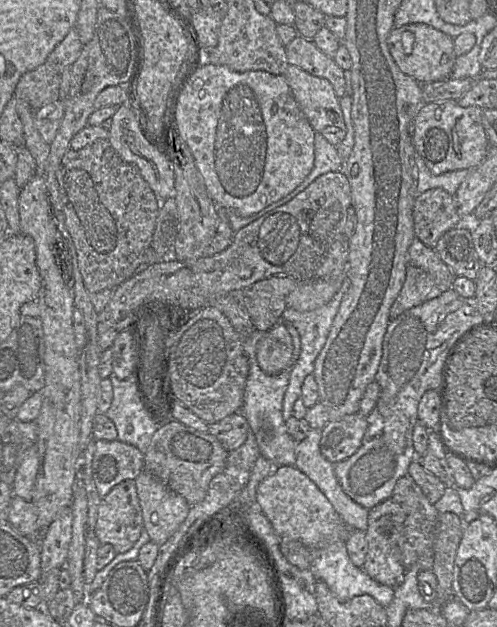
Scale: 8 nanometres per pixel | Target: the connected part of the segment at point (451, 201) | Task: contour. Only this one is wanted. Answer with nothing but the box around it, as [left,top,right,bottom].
[414,188,461,248]

